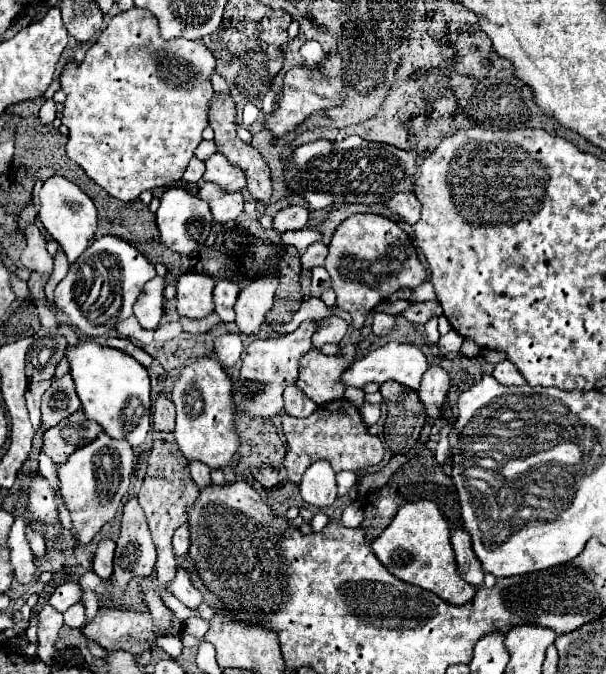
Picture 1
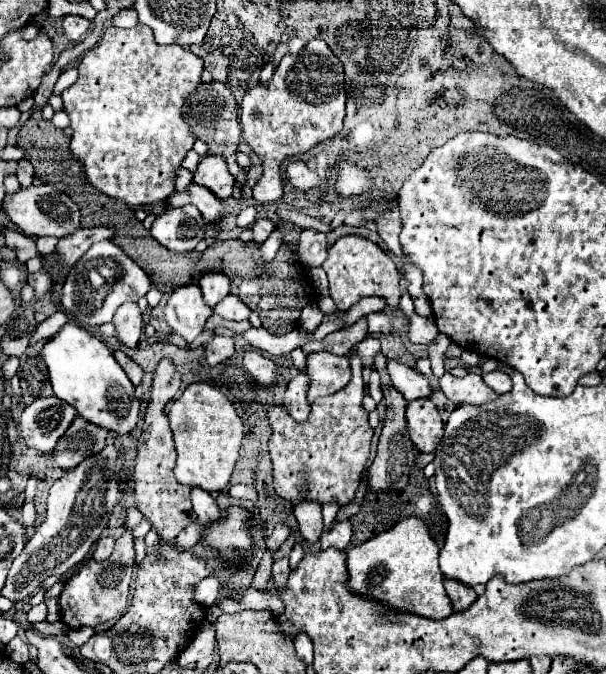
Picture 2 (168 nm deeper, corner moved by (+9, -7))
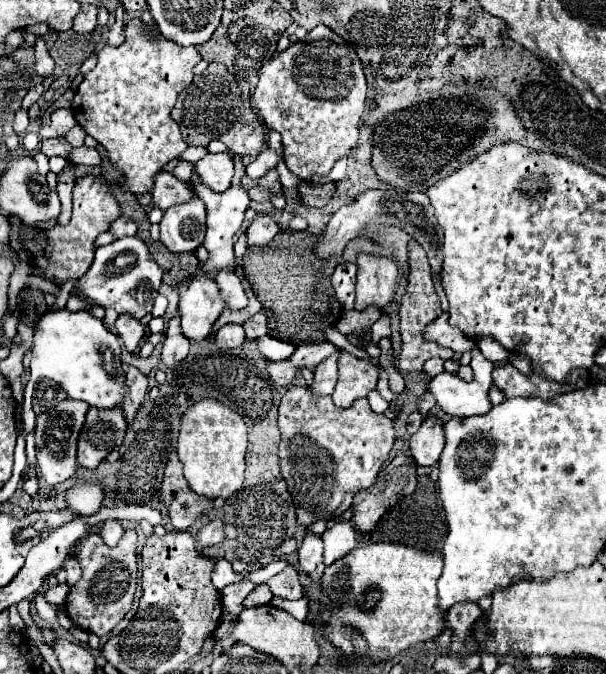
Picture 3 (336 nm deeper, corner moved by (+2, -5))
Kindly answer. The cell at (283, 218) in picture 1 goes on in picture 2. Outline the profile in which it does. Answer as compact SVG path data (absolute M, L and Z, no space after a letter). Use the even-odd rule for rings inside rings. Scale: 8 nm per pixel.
M257 219L257 221L253 223L253 227L251 227L251 231L253 231L253 241L263 243L263 241L273 233L273 229L275 229L275 223L273 223L271 219Z

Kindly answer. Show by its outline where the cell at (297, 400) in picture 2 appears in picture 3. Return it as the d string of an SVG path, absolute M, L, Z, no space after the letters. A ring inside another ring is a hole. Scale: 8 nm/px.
M334 353L330 357L326 357L314 371L314 383L310 385L310 389L314 393L320 395L332 395L334 385L338 381L338 357L340 353Z

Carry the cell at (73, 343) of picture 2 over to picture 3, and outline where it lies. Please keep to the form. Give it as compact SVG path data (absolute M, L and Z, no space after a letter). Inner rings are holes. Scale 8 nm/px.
M50 309L38 321L32 339L32 379L54 379L70 399L82 399L92 407L110 409L122 405L124 399L124 371L120 363L120 339L110 333L100 319L90 311Z

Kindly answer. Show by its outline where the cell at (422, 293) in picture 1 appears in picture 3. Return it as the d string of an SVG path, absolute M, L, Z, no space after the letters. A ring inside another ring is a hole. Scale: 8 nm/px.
M442 313L428 329L426 329L426 339L436 341L442 347L450 347L454 351L472 351L476 347L474 341L470 341L464 333L460 333L456 327L448 323L448 313Z

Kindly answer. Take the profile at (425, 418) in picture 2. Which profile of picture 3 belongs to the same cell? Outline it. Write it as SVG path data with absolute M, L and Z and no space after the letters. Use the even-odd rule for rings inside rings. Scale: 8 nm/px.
M428 417L416 435L410 439L410 455L414 457L416 465L430 467L440 459L444 449L444 429L442 421L436 417Z

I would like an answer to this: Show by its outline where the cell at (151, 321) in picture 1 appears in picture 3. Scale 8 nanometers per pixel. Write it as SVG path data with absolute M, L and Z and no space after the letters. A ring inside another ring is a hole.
M120 315L114 323L114 329L116 329L118 337L124 341L124 347L128 351L134 351L144 335L144 327L140 325L140 321L136 321L134 317L128 317L128 315Z

